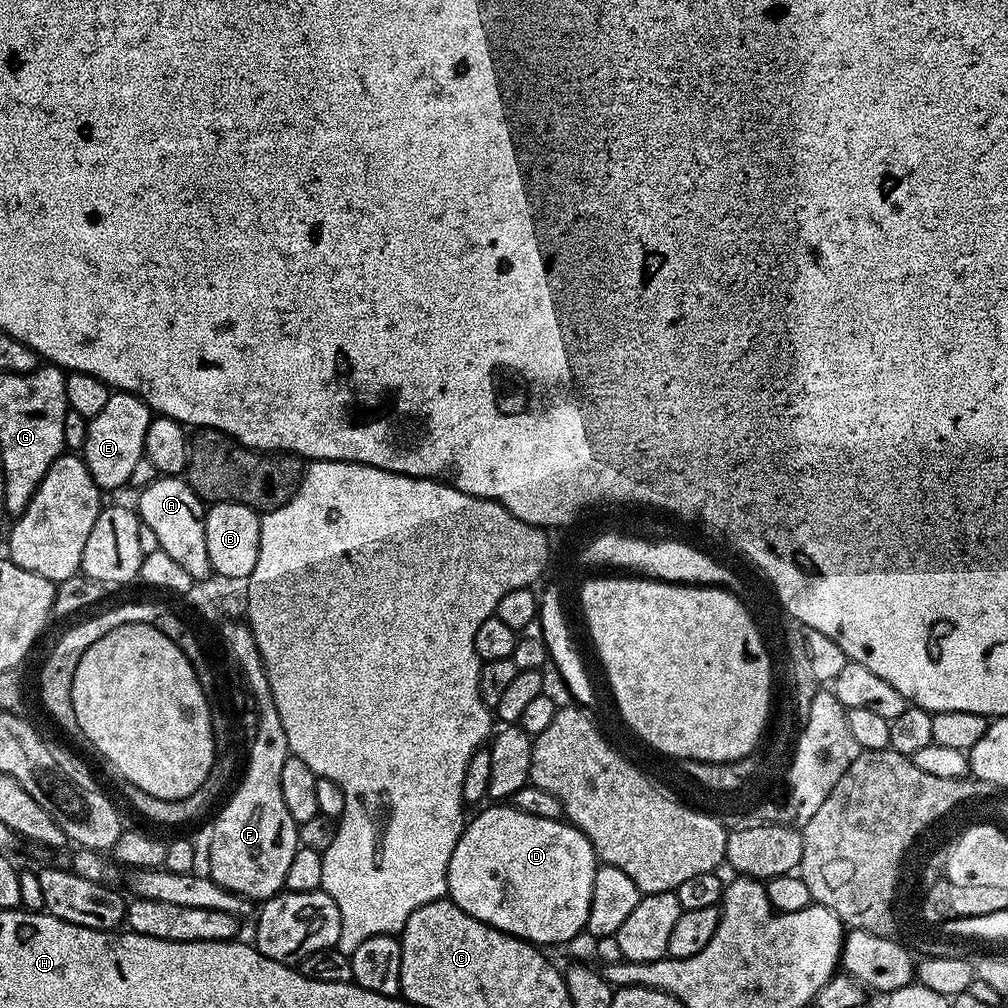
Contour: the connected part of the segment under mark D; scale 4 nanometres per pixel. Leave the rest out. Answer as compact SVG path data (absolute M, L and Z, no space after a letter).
M492 806L485 812L480 812L476 817L469 819L464 826L464 833L458 838L454 846L454 854L450 854L448 867L448 894L447 899L457 904L466 914L478 918L478 922L488 924L507 936L516 936L519 940L526 940L529 944L545 946L544 944L564 944L567 940L575 938L579 932L583 933L588 926L590 914L590 894L594 888L594 874L598 867L596 852L592 843L576 829L573 824L563 819L551 820L550 818L534 818L534 814L526 814L522 810L511 806Z

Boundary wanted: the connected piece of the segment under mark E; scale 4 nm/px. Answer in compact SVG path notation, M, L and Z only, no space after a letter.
M113 391L105 408L87 421L82 459L94 482L102 490L125 487L130 473L139 460L144 459L144 439L154 413L133 392Z

